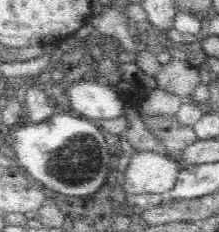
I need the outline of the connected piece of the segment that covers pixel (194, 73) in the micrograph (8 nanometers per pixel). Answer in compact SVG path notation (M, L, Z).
M171 60L163 64L156 75L156 87L189 100L191 93L201 83L197 68L187 61Z

